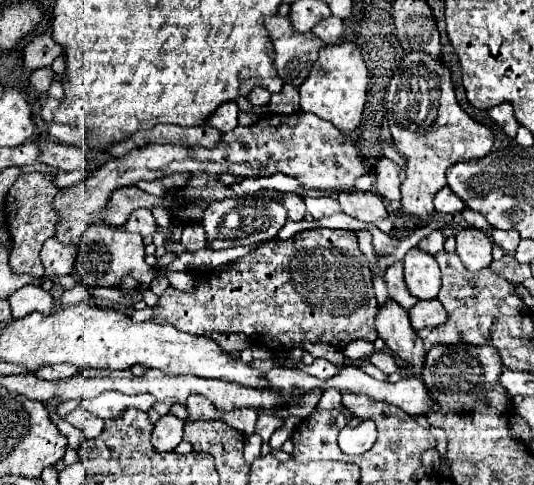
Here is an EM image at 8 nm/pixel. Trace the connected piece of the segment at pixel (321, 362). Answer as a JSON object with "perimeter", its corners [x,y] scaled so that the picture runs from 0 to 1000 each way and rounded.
{"perimeter":[[[590,738],[590,746],[582,755],[567,755],[571,767],[579,767],[582,775],[594,775],[601,784],[612,784],[612,779],[624,779],[631,771],[631,759],[609,742],[609,738]]]}

